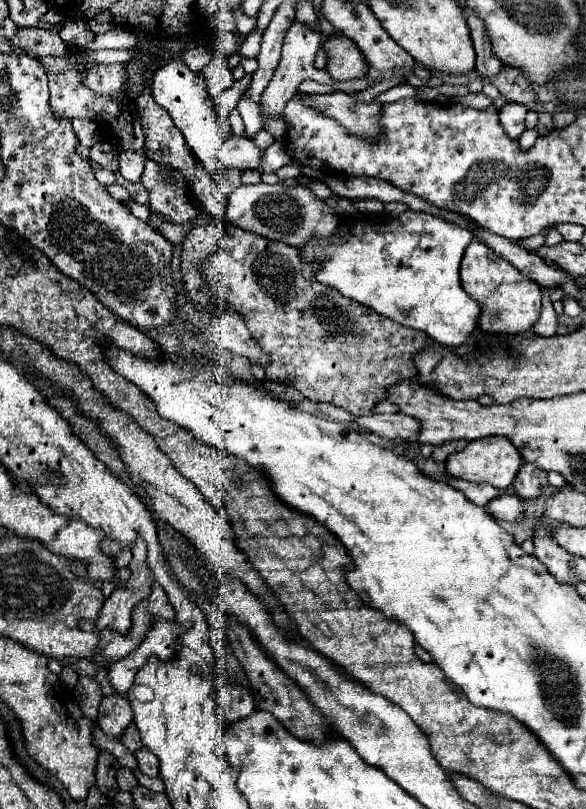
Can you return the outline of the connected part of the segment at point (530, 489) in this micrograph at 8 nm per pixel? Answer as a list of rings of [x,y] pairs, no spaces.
[[[522,464],[520,472],[516,474],[516,480],[512,482],[514,494],[518,498],[536,498],[542,488],[546,488],[546,472],[542,468],[536,468],[534,464]]]

